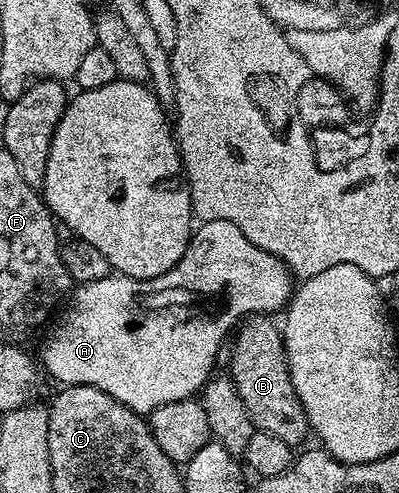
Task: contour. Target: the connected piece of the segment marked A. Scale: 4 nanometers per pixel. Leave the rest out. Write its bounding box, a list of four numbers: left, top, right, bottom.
[39,220,295,416]

